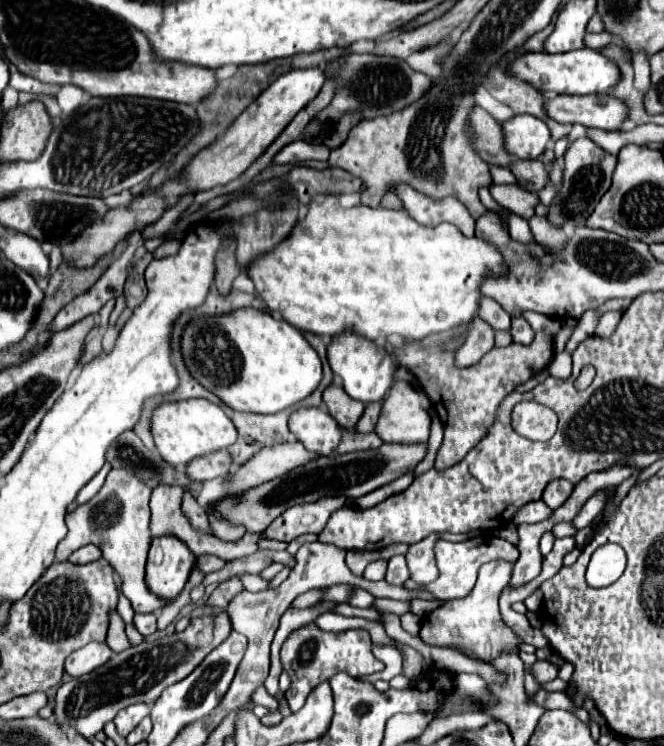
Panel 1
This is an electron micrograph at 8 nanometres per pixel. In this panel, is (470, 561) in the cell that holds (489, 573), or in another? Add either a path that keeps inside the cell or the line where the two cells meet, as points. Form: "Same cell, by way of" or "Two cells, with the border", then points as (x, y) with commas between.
Two cells, with the border (443, 601), (468, 596), (476, 585), (479, 569), (485, 563), (494, 560), (507, 560), (515, 563)

